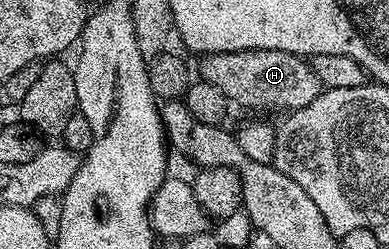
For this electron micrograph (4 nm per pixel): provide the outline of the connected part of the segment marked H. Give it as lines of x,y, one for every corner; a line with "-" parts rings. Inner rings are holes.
245,49
244,51
226,51
225,53
213,53
212,55
204,54
203,59
199,63
199,74
197,71
198,78
211,85
217,86
221,89
221,93
225,95
228,101
232,104
240,103
243,107
287,107
288,112
300,111
305,105
309,105
309,101
313,101
319,96
321,90
321,84
317,73
313,73
310,62
302,55
294,55
293,53
285,53
284,51
278,51
277,49

